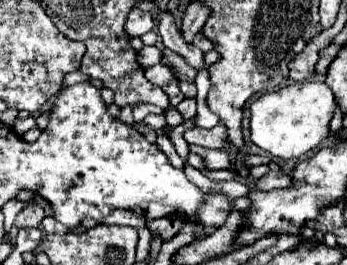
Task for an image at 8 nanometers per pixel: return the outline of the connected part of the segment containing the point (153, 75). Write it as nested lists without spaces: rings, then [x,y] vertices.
[[[155,64],[155,66],[151,66],[151,68],[145,70],[145,76],[147,76],[153,84],[157,84],[157,86],[161,86],[161,88],[165,90],[165,94],[169,96],[171,108],[175,108],[175,106],[183,100],[183,94],[181,94],[181,90],[179,90],[179,86],[177,86],[179,80],[173,78],[173,72],[171,72],[167,66]]]

